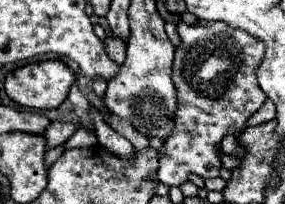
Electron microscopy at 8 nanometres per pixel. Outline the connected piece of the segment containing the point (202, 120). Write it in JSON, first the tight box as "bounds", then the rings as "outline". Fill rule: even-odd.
{"bounds":[158,22,266,186],"outline":[[[178,22],[176,32],[180,46],[176,48],[172,64],[172,82],[178,94],[178,110],[174,114],[174,134],[166,138],[158,152],[158,180],[166,186],[180,186],[188,182],[190,174],[202,180],[216,178],[222,168],[218,156],[222,138],[228,134],[238,138],[248,118],[266,102],[266,94],[256,82],[256,68],[264,58],[262,42],[224,22],[196,22],[192,26]],[[246,66],[250,66],[250,80]]]}

